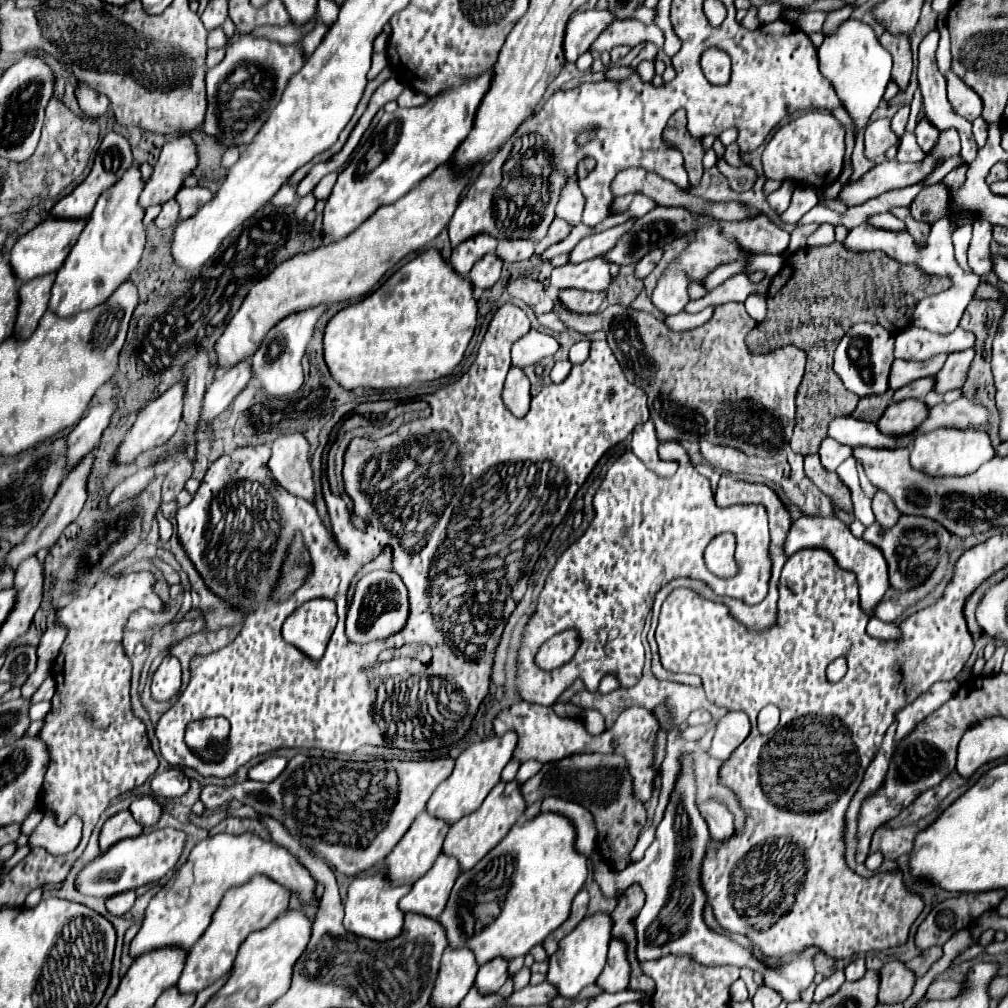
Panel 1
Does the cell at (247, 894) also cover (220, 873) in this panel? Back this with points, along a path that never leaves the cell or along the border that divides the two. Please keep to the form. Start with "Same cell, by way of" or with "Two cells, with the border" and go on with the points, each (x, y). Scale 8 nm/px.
Two cells, with the border (212, 917), (225, 894), (231, 888), (246, 884), (253, 876), (268, 876), (271, 880), (275, 880), (277, 884), (286, 888)

